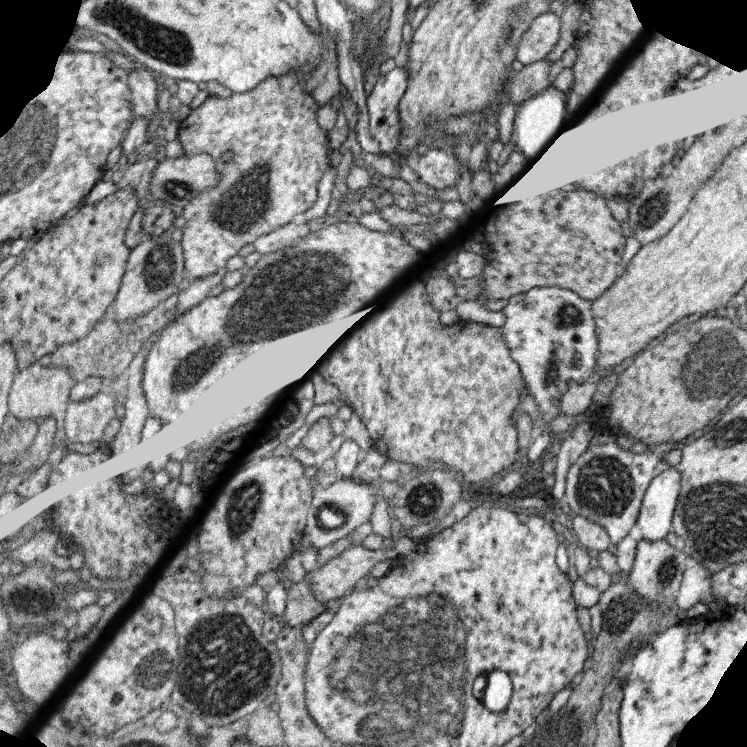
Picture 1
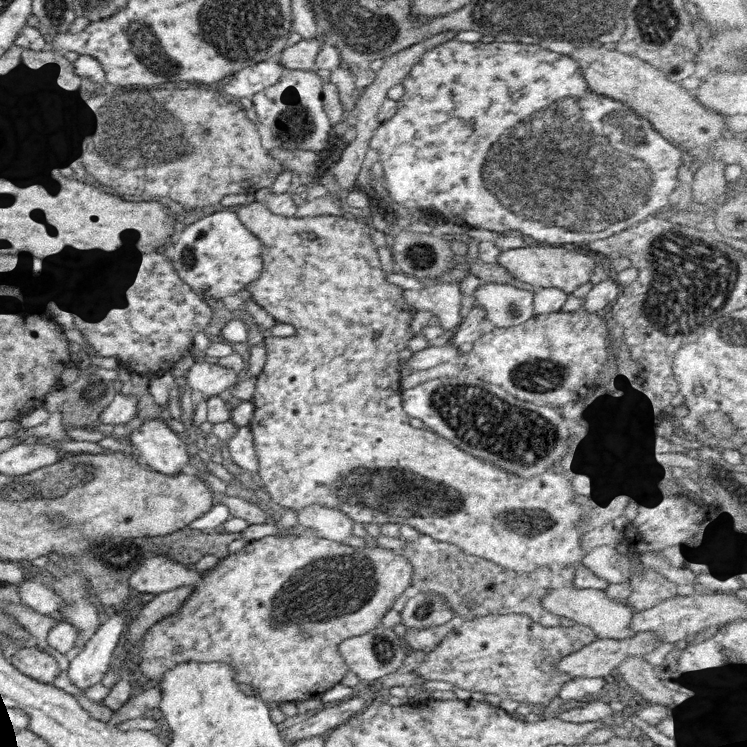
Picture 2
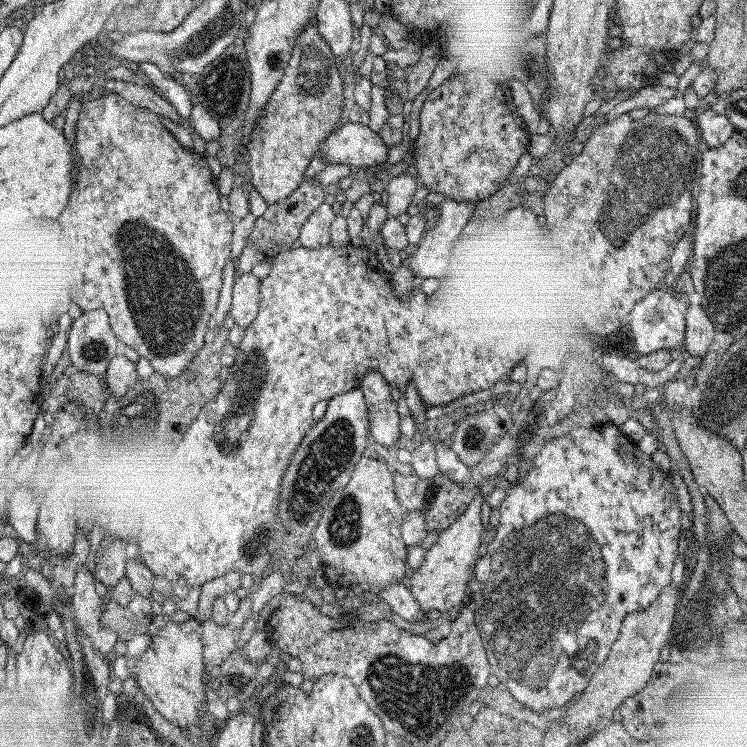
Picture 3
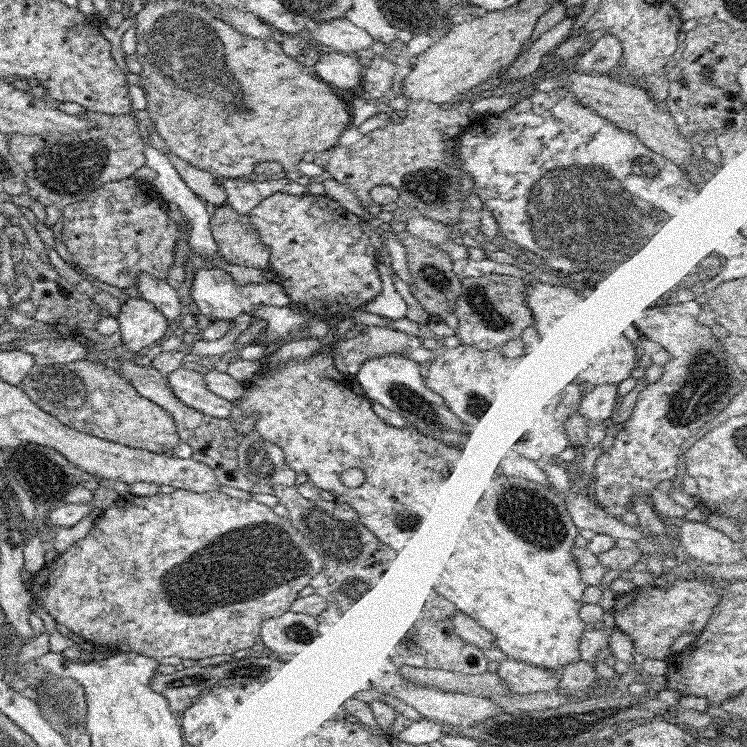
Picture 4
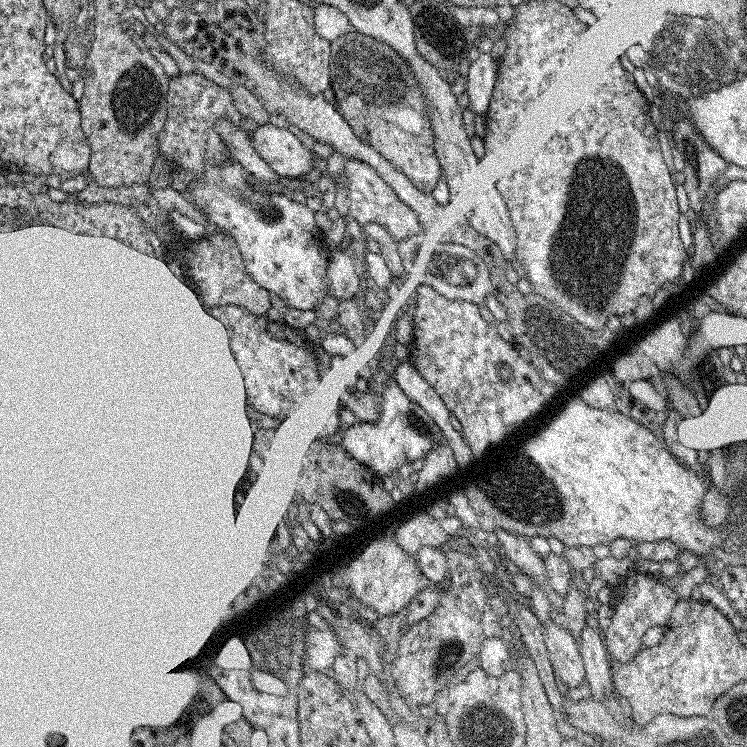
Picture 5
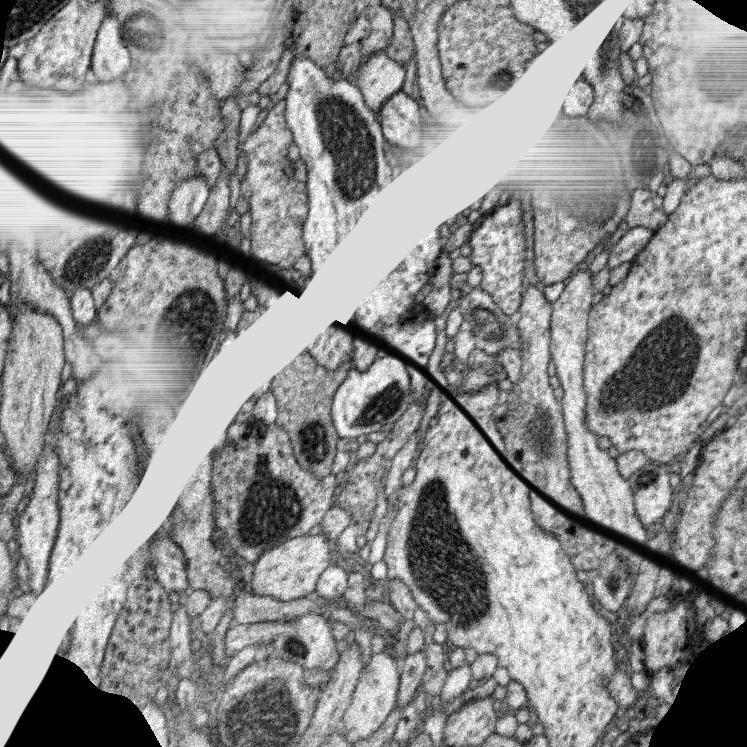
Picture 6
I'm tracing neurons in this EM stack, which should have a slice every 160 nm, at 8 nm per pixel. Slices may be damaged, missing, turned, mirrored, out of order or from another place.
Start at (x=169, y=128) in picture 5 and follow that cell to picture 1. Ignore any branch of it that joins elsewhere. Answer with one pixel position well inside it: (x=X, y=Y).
(x=554, y=236)

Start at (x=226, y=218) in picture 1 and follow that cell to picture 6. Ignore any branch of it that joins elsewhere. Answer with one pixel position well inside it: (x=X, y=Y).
(x=664, y=345)

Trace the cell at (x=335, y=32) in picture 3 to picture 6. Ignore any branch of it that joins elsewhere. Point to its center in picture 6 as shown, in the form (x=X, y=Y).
(x=576, y=99)

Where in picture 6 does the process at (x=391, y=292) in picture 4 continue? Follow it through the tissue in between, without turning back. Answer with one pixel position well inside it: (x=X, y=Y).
(x=384, y=392)

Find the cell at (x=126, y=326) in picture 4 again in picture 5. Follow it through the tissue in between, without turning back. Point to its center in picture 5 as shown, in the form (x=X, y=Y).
(x=282, y=149)

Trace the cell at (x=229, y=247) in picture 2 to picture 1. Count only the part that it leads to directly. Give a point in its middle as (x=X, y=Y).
(x=551, y=336)

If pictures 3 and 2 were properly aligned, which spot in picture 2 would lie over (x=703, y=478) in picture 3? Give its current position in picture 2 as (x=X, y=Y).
(x=430, y=32)

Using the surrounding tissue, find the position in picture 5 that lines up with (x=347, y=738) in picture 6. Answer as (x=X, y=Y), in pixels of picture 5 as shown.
(x=556, y=687)

